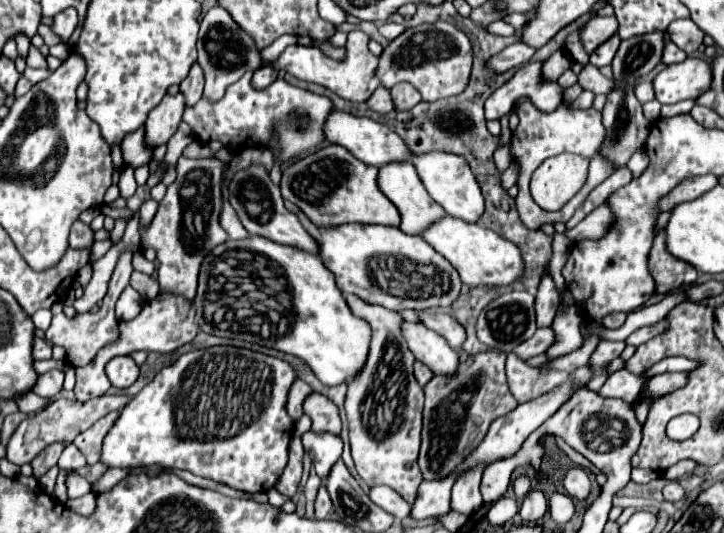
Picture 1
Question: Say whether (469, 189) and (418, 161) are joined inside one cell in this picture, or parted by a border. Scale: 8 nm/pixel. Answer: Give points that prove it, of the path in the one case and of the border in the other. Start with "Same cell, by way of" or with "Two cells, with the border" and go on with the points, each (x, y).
Same cell, by way of (446, 176)

